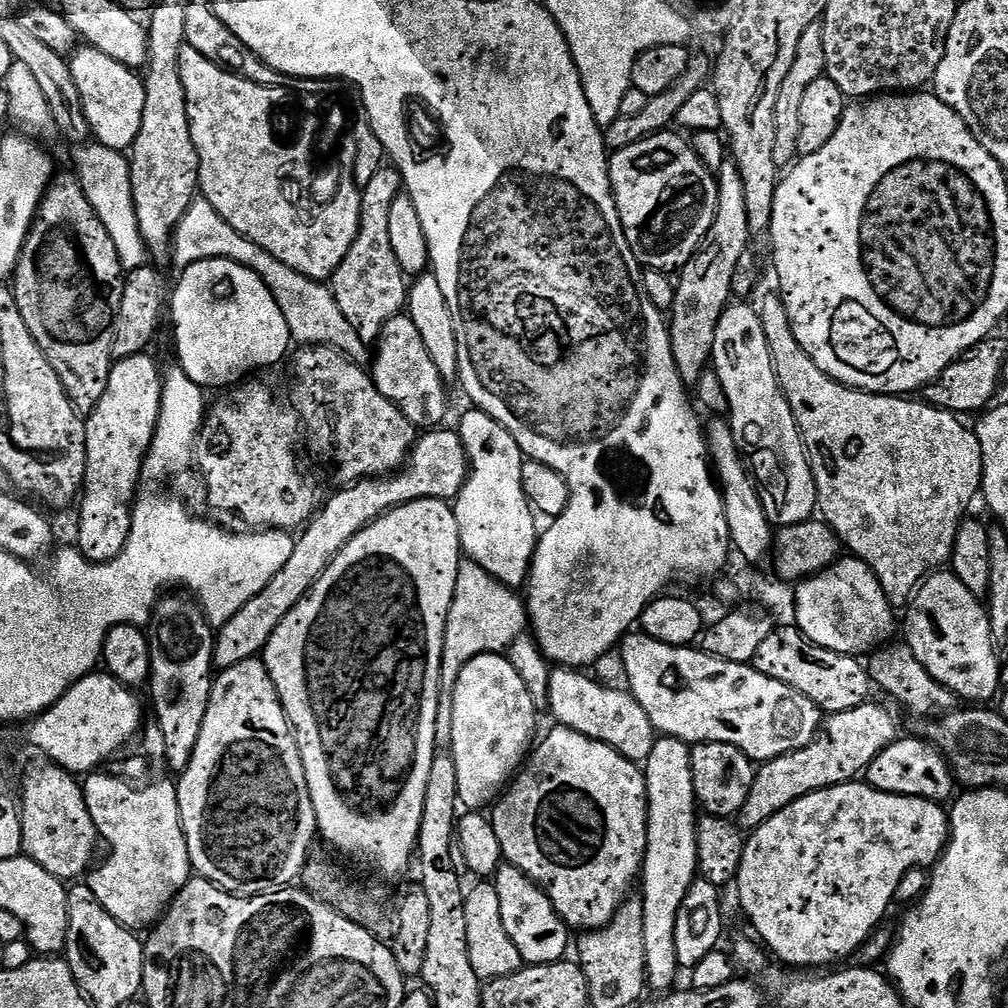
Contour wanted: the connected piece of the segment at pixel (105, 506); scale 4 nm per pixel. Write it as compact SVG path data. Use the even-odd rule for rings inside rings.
M141 354L113 363L110 382L106 382L106 394L98 401L86 420L86 454L88 455L88 474L86 491L83 493L84 505L80 508L80 553L95 564L113 560L128 541L132 529L134 497L140 484L140 471L144 468L144 458L156 433L156 423L160 417L162 398L162 368L151 360L151 355Z

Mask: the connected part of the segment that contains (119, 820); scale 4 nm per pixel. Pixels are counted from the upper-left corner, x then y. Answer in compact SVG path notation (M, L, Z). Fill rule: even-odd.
M89 773L83 779L82 790L88 813L99 837L110 845L110 857L99 870L96 868L89 873L86 883L97 902L116 921L133 930L144 927L147 929L160 919L173 897L192 878L189 848L186 846L184 828L181 826L177 783L173 779L170 781L160 778L148 786L137 786L119 775L108 776L102 773Z

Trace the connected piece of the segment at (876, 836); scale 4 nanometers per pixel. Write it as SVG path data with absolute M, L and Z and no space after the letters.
M853 782L851 784L843 784L842 786L834 786L833 788L818 790L814 794L806 794L802 798L798 798L798 802L794 802L790 806L786 806L786 810L782 810L778 814L774 814L774 818L767 820L762 827L755 829L755 831L753 831L751 835L747 837L746 843L744 845L744 853L742 854L742 866L740 867L740 873L737 874L734 881L734 888L737 888L737 890L740 891L740 904L742 907L744 907L744 912L746 915L748 915L749 922L752 923L754 927L756 927L757 934L755 933L755 935L759 937L759 939L762 941L763 947L767 949L767 951L771 953L775 959L777 956L777 958L780 959L782 963L793 964L793 966L796 968L820 968L816 970L828 970L833 966L844 962L839 962L839 960L844 960L847 958L847 956L855 957L857 953L859 953L860 949L864 947L866 941L872 937L872 933L885 923L884 915L887 914L888 907L893 907L894 901L896 899L896 891L898 890L898 882L902 882L902 878L911 868L923 868L925 870L931 869L933 865L939 861L940 857L944 855L944 847L948 844L949 835L950 816L946 811L945 805L943 803L937 802L935 800L927 800L926 798L914 798L913 796L886 794L885 792L879 792L876 788L870 787L867 782Z

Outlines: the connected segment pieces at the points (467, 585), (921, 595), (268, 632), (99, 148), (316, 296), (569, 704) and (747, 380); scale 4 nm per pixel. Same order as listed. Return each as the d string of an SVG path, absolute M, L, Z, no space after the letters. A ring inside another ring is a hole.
M461 561L458 580L455 582L454 598L447 614L443 640L443 657L440 659L440 696L438 717L435 723L435 746L437 752L448 752L453 738L453 690L457 685L462 666L482 653L505 653L528 626L527 607L513 589L493 578L476 563Z
M937 570L924 581L916 590L907 605L908 613L902 616L903 639L908 644L914 656L922 666L929 671L934 679L944 688L948 688L956 698L964 702L988 702L988 700L1001 691L1000 663L1001 657L996 651L996 644L990 634L990 618L987 607L979 597L970 594L966 586L953 574L951 570Z
M428 430L412 445L412 451L403 468L379 478L357 480L356 483L341 487L328 501L323 501L316 515L308 521L306 527L295 537L294 554L286 561L286 566L266 582L266 590L234 618L219 625L215 633L213 665L223 670L230 666L238 666L238 662L257 659L263 653L264 647L270 642L274 630L302 602L304 595L318 582L318 578L330 566L330 562L366 526L370 526L380 516L384 516L392 508L409 504L415 500L455 501L457 494L468 477L468 455L460 441L459 431L444 432L445 430Z
M95 142L85 143L81 148L84 149L80 152L79 175L82 177L84 193L90 206L94 206L102 226L106 226L106 234L114 238L114 250L118 250L120 265L126 270L145 267L146 249L138 230L138 218L132 201L129 157L124 152L115 152L113 148Z
M197 198L186 210L182 222L176 227L174 260L175 256L180 266L197 264L203 260L232 260L235 264L246 266L251 272L258 273L262 282L266 282L266 286L274 294L286 318L286 326L290 326L290 334L297 345L335 348L358 365L369 363L369 345L358 338L358 330L354 330L354 326L346 322L342 310L338 310L338 302L334 302L331 287L290 270L290 266L278 262L278 258L262 250L262 246L238 234L238 230L227 224L208 200Z
M563 666L551 669L546 708L547 711L552 711L555 723L561 728L569 728L586 738L610 746L627 760L633 762L648 760L658 739L656 728L650 722L650 714L642 710L642 706L631 692L607 688L606 685L584 675L588 674Z
M748 302L729 303L722 318L718 318L718 330L714 330L710 364L722 382L722 390L726 390L734 442L741 456L746 458L752 478L760 490L760 501L766 510L768 521L773 526L785 528L813 519L818 508L818 481L806 451L804 438L800 434L800 427L790 410L790 402L780 389L764 323L760 320L759 311L755 307L751 308Z

